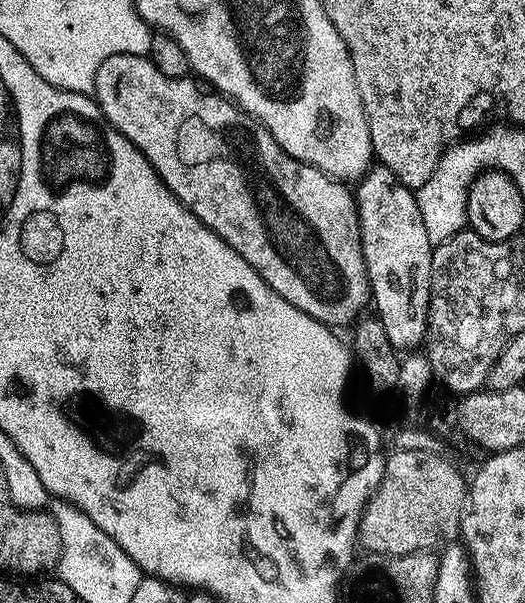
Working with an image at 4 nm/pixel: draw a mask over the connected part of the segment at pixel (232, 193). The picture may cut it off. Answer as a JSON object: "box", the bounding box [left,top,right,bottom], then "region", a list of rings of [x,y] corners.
{"box":[93,54,371,328],"region":[[[118,54],[109,56],[103,61],[101,68],[97,68],[93,97],[99,103],[106,125],[110,129],[124,134],[145,156],[145,160],[155,169],[160,180],[169,187],[172,196],[182,206],[195,213],[203,221],[203,225],[208,226],[213,232],[217,232],[217,236],[221,236],[221,240],[225,240],[225,244],[232,246],[243,257],[245,264],[252,266],[261,276],[261,280],[265,280],[265,284],[269,284],[269,288],[273,288],[273,292],[277,292],[277,296],[289,300],[289,304],[301,308],[301,312],[305,312],[309,317],[316,318],[317,321],[332,328],[340,328],[339,326],[345,325],[346,322],[354,323],[363,312],[361,311],[363,305],[368,305],[371,285],[367,283],[367,269],[363,263],[363,249],[359,243],[357,207],[352,191],[346,190],[343,187],[346,185],[342,181],[331,178],[328,174],[322,174],[316,166],[299,162],[293,156],[289,156],[278,146],[271,133],[260,122],[250,118],[230,98],[225,98],[218,92],[208,92],[198,81],[195,81],[196,83],[191,81],[190,77],[166,78],[161,76],[161,72],[157,72],[150,57],[141,54]]]}

